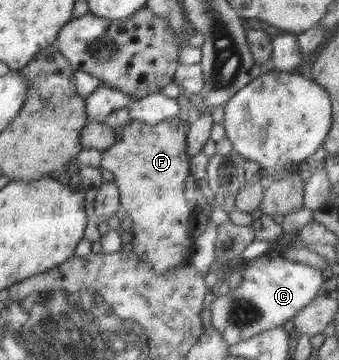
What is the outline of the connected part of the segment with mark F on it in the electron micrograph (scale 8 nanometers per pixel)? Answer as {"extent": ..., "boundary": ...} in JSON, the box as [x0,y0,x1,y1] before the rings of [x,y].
{"extent":[99,117,197,277],"boundary":[[[180,117],[170,118],[155,124],[149,124],[138,120],[132,120],[122,132],[122,140],[114,143],[103,150],[99,167],[112,172],[115,177],[116,187],[119,189],[119,203],[122,211],[126,211],[130,229],[134,233],[132,252],[141,260],[147,261],[157,277],[175,267],[183,266],[192,257],[195,247],[194,239],[189,229],[195,218],[197,209],[188,206],[184,197],[184,182],[191,175],[190,157],[188,157],[187,146],[188,125],[184,124]]]}

